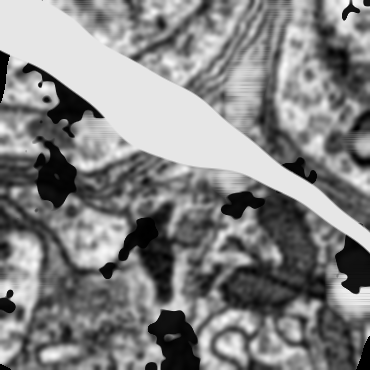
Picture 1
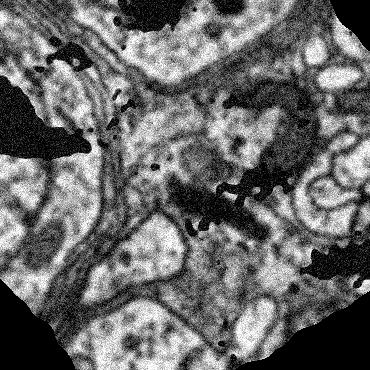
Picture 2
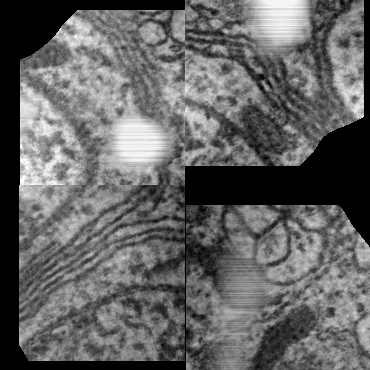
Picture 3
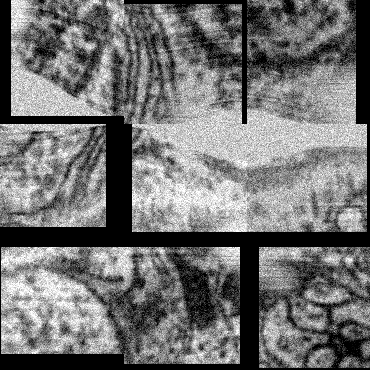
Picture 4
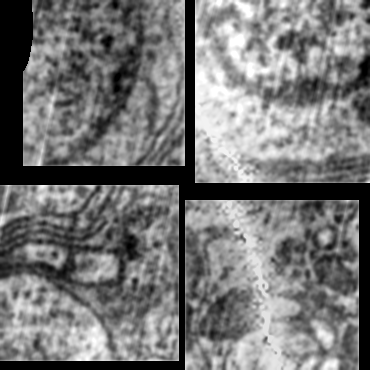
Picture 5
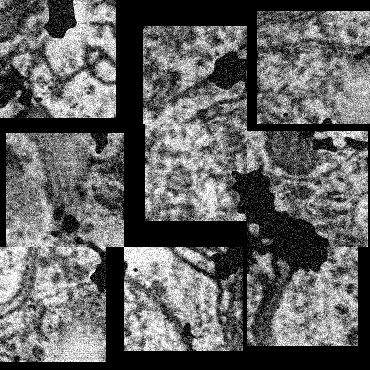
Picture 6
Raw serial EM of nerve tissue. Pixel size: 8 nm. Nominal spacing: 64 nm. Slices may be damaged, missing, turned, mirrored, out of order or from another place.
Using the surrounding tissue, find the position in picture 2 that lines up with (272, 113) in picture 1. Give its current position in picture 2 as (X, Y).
(162, 76)

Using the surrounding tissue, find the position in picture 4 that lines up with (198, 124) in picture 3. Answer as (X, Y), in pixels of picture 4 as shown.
(10, 137)

